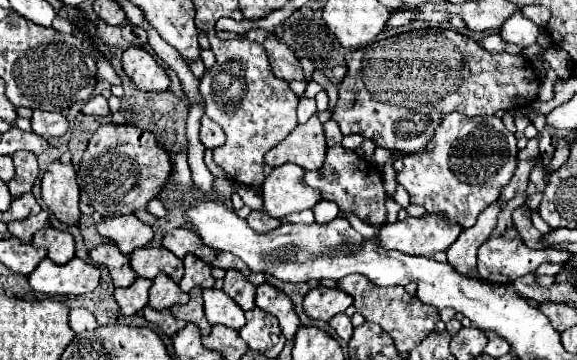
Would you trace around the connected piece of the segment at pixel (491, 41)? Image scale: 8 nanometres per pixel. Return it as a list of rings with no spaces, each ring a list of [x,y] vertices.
[[[491,33],[491,35],[483,37],[483,39],[479,41],[479,45],[481,45],[485,51],[489,51],[489,53],[513,53],[513,55],[519,55],[519,53],[521,53],[521,49],[519,49],[517,45],[505,43],[497,33]]]

